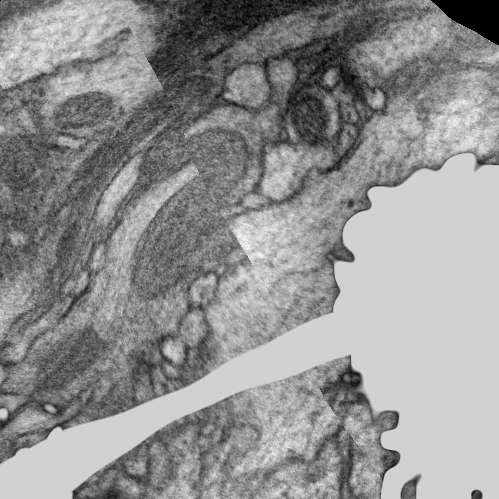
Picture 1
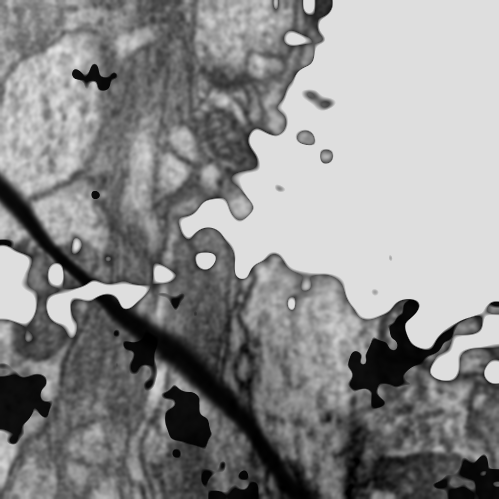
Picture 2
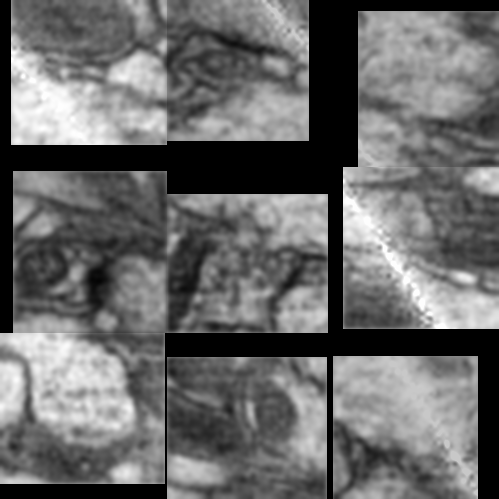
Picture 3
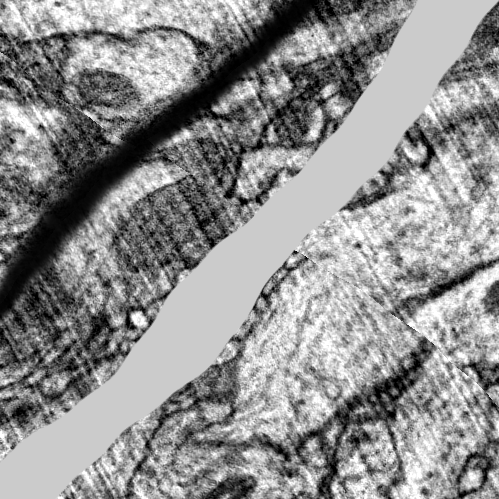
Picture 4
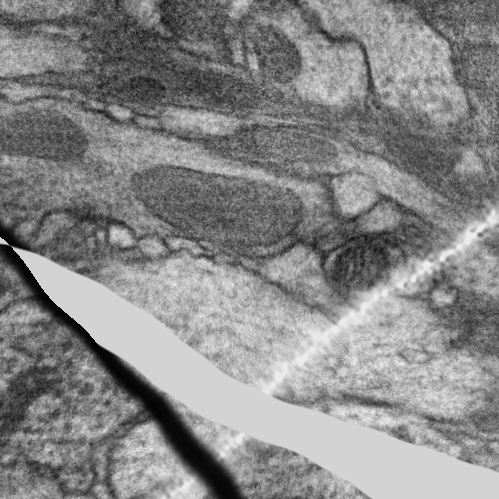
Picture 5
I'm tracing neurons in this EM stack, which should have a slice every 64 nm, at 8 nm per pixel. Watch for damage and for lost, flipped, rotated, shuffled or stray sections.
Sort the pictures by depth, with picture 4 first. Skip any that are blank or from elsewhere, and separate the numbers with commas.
4, 1, 5, 3, 2

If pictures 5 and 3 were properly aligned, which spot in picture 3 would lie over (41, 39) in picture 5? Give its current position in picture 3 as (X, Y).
(380, 202)

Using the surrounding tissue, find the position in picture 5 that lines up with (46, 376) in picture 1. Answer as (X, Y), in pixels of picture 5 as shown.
(12, 133)

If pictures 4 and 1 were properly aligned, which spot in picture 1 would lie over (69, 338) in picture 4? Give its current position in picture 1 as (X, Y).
(111, 378)

